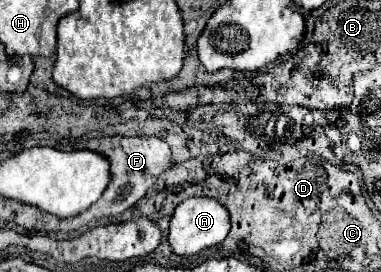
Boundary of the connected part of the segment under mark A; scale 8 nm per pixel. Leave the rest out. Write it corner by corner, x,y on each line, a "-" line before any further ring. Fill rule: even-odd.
188,198
184,200
170,220
170,246
174,254
192,256
204,248
220,244
230,232
230,214
228,210
214,198

